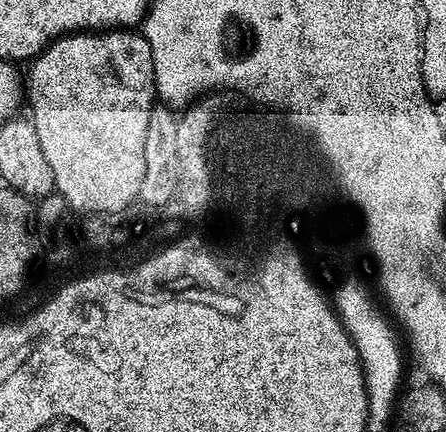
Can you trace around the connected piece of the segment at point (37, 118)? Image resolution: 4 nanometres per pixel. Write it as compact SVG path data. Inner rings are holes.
M130 29L68 33L65 37L57 37L44 52L29 62L28 68L30 68L30 74L27 72L24 77L24 93L28 98L28 105L30 101L31 114L29 113L29 116L36 127L36 136L40 138L40 148L44 151L44 159L48 159L48 167L52 167L56 193L67 201L69 208L75 214L115 215L114 213L126 211L130 204L138 201L140 183L144 180L144 131L148 129L148 115L156 104L152 47L148 39L141 32Z

